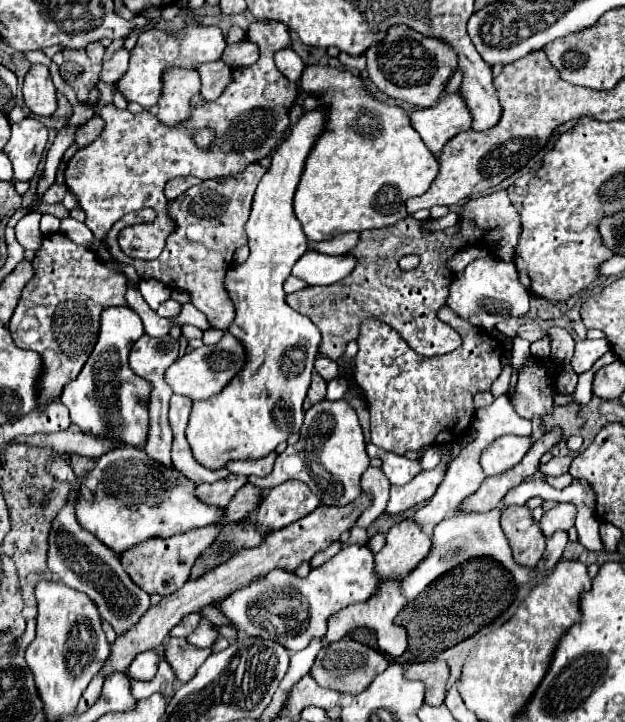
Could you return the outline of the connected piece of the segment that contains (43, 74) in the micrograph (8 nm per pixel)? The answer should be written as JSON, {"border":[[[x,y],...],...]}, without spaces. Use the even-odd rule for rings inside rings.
{"border":[[[32,64],[32,68],[28,70],[28,74],[24,78],[22,94],[24,94],[26,106],[30,108],[32,114],[48,118],[58,108],[56,88],[52,84],[48,68],[42,64]]]}

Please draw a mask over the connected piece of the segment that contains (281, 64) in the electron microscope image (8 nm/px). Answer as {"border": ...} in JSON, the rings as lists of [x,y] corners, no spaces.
{"border":[[[292,48],[276,52],[274,62],[276,62],[278,70],[280,70],[290,82],[298,82],[298,80],[300,80],[302,70],[304,70],[304,62],[300,60],[300,56],[298,56]]]}

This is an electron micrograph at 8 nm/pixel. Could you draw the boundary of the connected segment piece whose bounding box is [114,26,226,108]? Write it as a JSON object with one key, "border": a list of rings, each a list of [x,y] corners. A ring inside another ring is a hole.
{"border":[[[198,26],[198,28],[180,28],[172,34],[166,34],[158,28],[150,28],[140,34],[136,48],[130,54],[128,72],[114,84],[128,102],[138,102],[144,108],[150,108],[160,98],[160,74],[168,66],[194,68],[200,62],[218,60],[226,48],[224,34],[216,26]]]}

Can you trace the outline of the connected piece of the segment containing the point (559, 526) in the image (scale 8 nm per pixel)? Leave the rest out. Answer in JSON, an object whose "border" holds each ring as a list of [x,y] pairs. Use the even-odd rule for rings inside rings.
{"border":[[[558,504],[552,510],[544,512],[544,516],[540,518],[540,530],[546,538],[550,538],[558,530],[570,530],[574,526],[574,518],[576,508],[572,504]]]}

